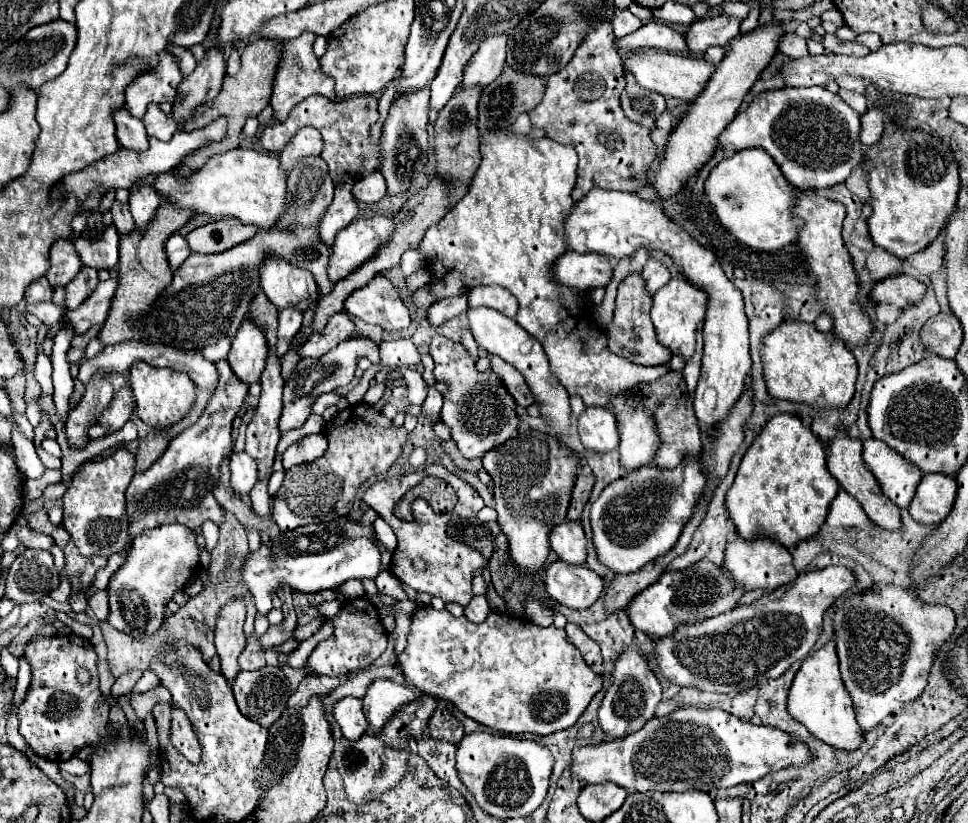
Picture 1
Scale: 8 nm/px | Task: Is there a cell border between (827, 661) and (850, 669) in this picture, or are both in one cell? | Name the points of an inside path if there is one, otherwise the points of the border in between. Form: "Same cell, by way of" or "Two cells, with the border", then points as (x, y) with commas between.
Two cells, with the border (835, 639), (840, 674), (844, 686), (851, 696), (856, 720), (864, 731)

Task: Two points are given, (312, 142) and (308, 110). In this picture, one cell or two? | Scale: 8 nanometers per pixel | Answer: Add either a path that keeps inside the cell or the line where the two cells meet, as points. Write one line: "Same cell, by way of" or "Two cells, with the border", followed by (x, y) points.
Two cells, with the border (277, 155), (284, 151), (284, 148), (300, 128), (311, 126), (320, 132), (324, 141), (323, 153), (320, 156)

